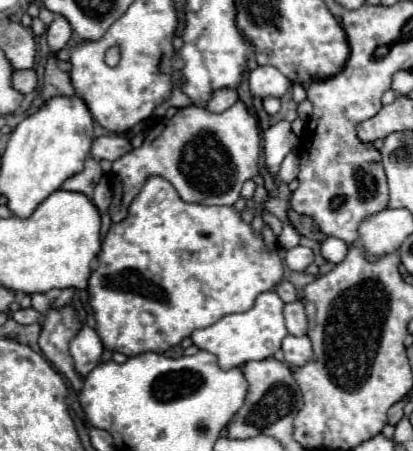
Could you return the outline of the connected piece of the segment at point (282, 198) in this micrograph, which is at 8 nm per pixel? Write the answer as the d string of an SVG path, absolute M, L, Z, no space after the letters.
M278 184L276 186L276 196L270 196L262 208L270 214L274 214L276 218L280 218L280 222L284 224L290 224L290 218L288 218L288 208L290 208L290 188L288 184Z

